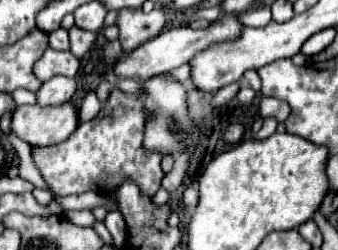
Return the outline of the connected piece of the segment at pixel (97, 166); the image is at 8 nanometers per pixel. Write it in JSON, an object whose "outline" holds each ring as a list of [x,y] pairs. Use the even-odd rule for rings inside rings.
{"outline":[[[114,89],[106,105],[100,109],[98,117],[78,125],[78,129],[66,141],[50,147],[34,147],[34,165],[56,195],[80,195],[86,191],[96,191],[102,195],[108,193],[112,187],[90,187],[88,183],[118,185],[124,177],[134,179],[146,195],[154,195],[160,187],[164,171],[160,169],[162,153],[148,153],[142,145],[148,119],[150,113],[138,97]]]}

